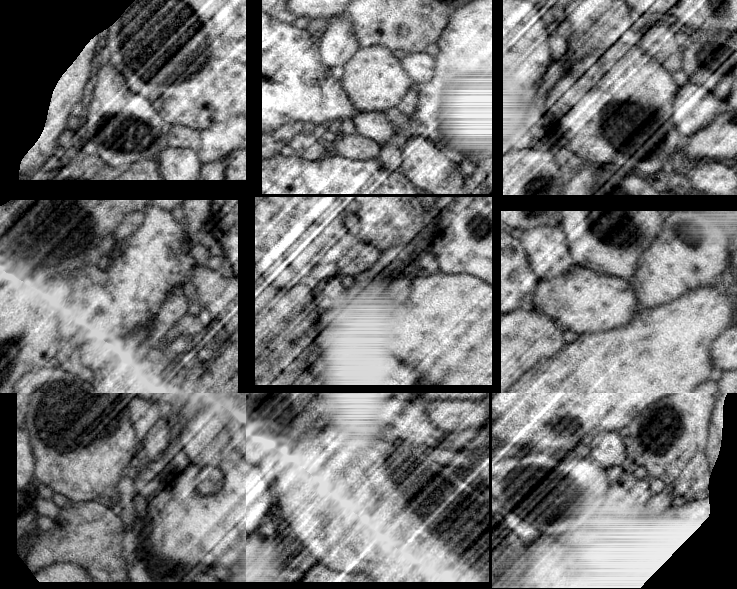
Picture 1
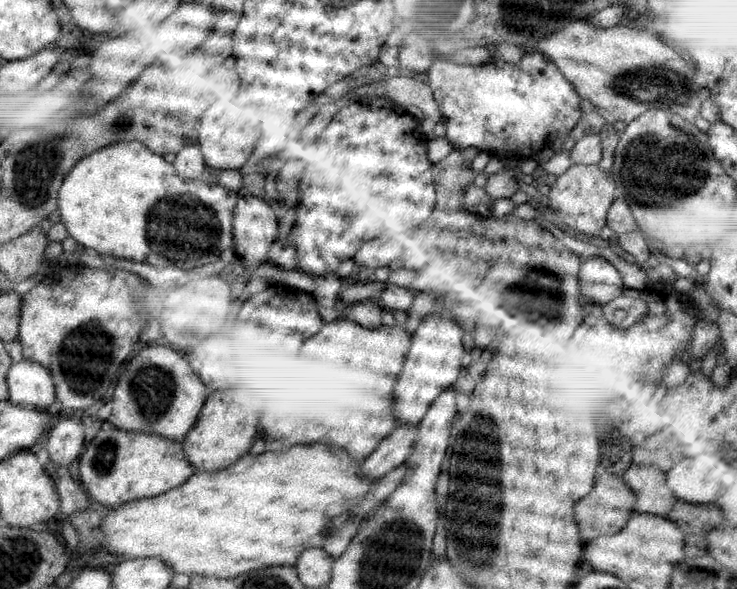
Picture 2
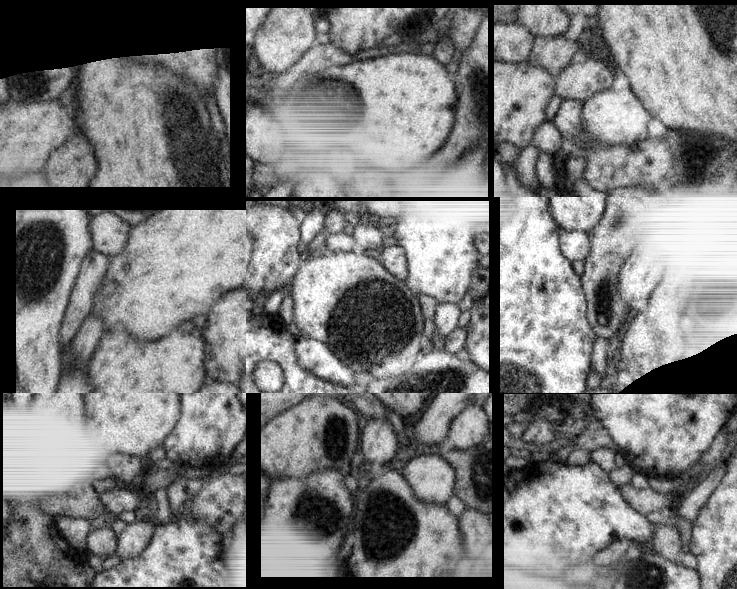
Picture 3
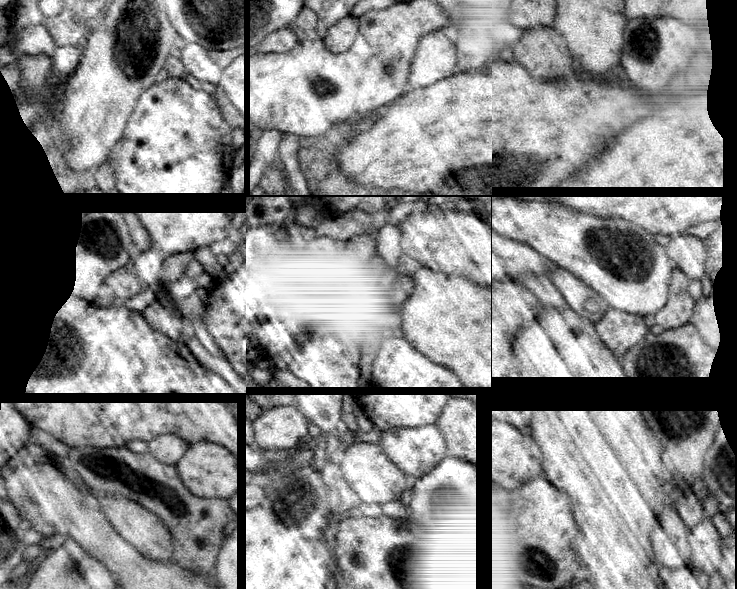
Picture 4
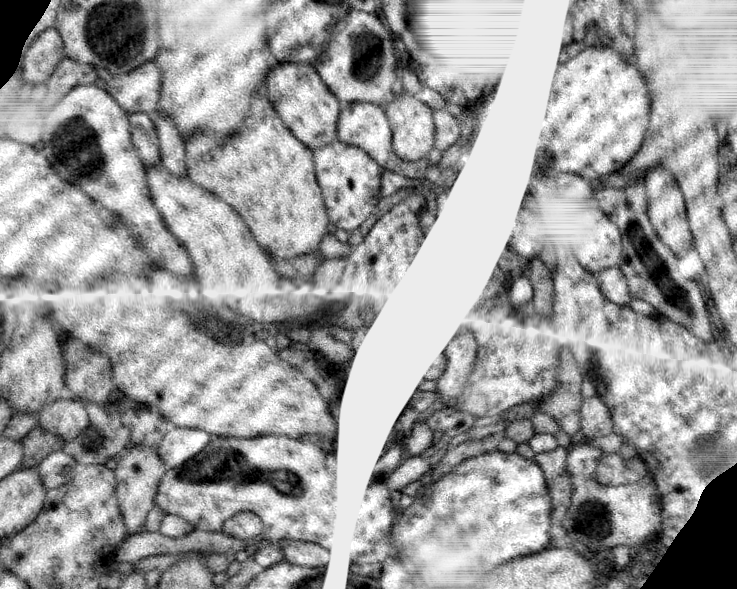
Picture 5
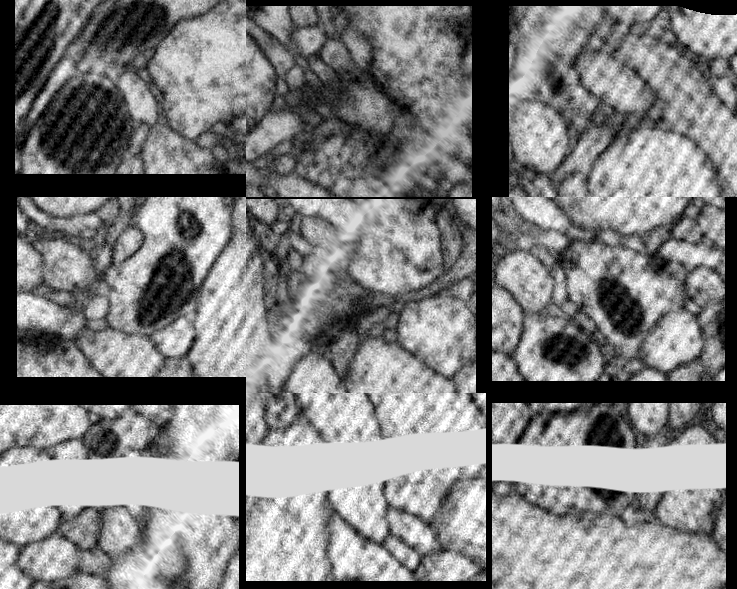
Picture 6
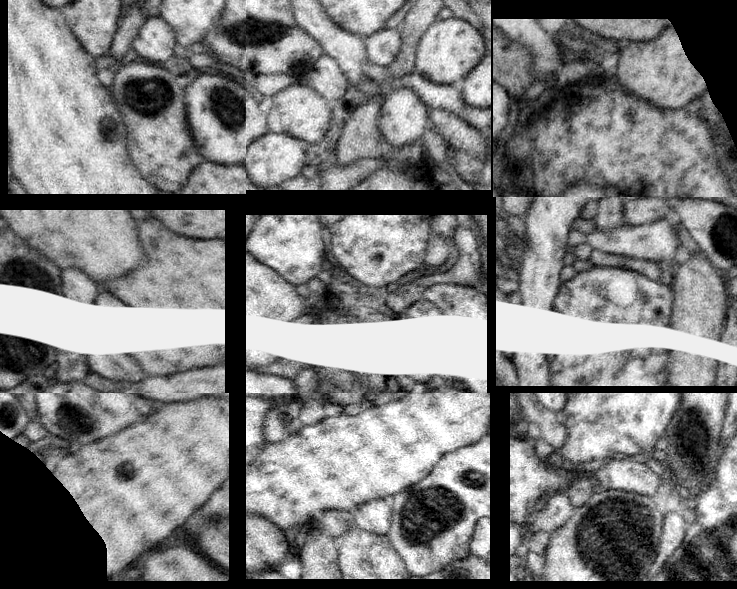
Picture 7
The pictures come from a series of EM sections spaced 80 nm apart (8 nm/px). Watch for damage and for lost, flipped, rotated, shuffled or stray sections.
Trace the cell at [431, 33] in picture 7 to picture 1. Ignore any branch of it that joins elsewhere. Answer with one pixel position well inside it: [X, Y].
[374, 81]

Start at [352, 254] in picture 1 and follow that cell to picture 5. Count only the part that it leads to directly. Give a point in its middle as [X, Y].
[460, 351]

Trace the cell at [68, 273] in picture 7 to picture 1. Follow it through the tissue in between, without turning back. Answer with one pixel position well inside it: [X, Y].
[608, 449]

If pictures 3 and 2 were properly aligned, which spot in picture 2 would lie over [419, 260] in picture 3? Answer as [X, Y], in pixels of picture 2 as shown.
[598, 209]

